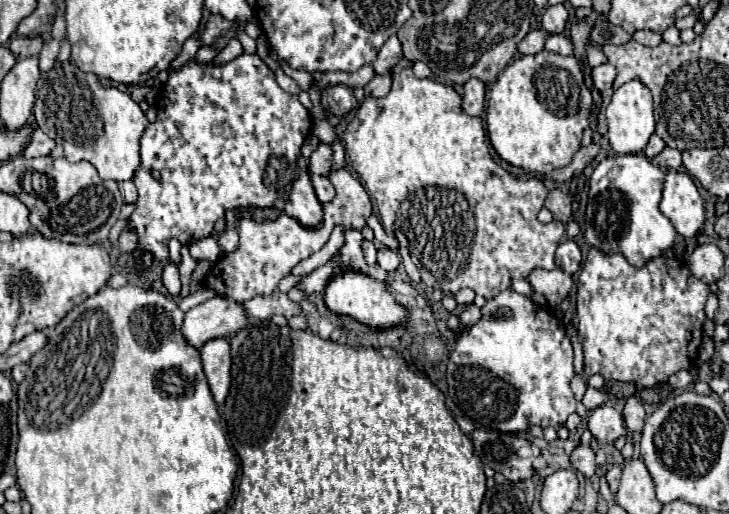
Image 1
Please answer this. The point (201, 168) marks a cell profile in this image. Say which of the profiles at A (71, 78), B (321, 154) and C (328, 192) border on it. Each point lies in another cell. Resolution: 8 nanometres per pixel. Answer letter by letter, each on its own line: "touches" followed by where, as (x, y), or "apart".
A: touches (140, 151)
B: touches (308, 168)
C: touches (314, 190)

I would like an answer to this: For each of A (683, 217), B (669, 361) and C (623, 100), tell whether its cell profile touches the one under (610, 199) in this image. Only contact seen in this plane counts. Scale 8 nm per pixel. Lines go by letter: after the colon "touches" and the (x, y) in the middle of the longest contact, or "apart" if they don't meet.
A: touches (662, 212)
B: touches (625, 257)
C: touches (627, 153)

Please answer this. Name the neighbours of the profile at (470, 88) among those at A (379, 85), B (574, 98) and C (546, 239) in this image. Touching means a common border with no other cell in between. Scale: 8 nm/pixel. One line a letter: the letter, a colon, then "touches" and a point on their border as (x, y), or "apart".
A: apart
B: touches (485, 101)
C: touches (466, 112)

